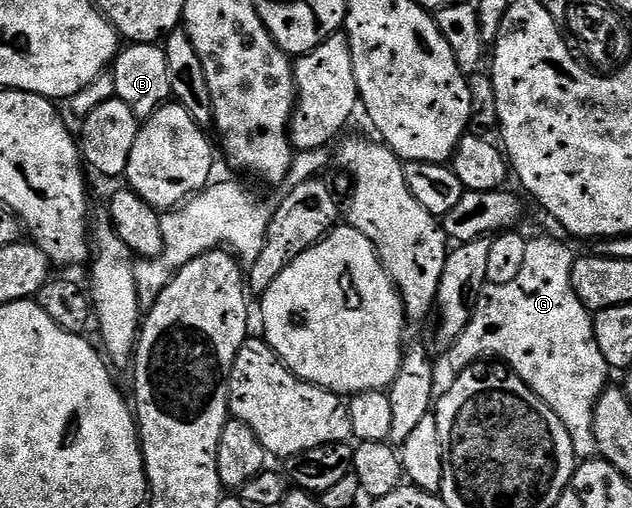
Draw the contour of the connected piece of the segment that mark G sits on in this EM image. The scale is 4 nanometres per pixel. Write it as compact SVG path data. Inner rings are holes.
M530 237L527 244L527 261L523 263L519 276L515 276L515 280L511 280L511 284L486 285L485 291L479 296L475 312L471 316L471 324L467 324L467 328L463 328L463 336L459 336L453 341L452 346L448 347L447 354L449 354L450 375L453 376L463 373L467 367L473 365L478 360L484 359L486 356L503 360L510 370L515 371L549 405L551 412L555 412L555 416L559 416L559 420L563 420L563 428L567 428L567 436L571 436L571 448L578 459L589 460L597 454L595 432L593 431L593 425L595 424L595 404L602 392L607 389L608 382L605 381L608 380L609 374L611 375L611 368L607 364L607 360L603 360L603 352L599 352L599 344L595 344L593 314L581 303L579 296L575 296L575 288L571 284L571 272L573 271L574 261L575 254L572 254L559 239Z

